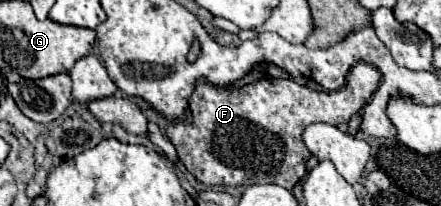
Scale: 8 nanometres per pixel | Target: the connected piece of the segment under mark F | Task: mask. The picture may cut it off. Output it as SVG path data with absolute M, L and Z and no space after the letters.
M356 63L350 71L350 79L336 91L314 91L306 85L298 85L292 79L262 79L240 89L214 87L208 83L196 85L190 97L192 121L176 121L168 125L168 139L174 143L182 165L204 185L254 185L274 183L292 189L306 175L306 161L310 151L302 141L302 133L312 123L340 125L358 113L364 103L374 95L380 83L380 71L368 63Z

